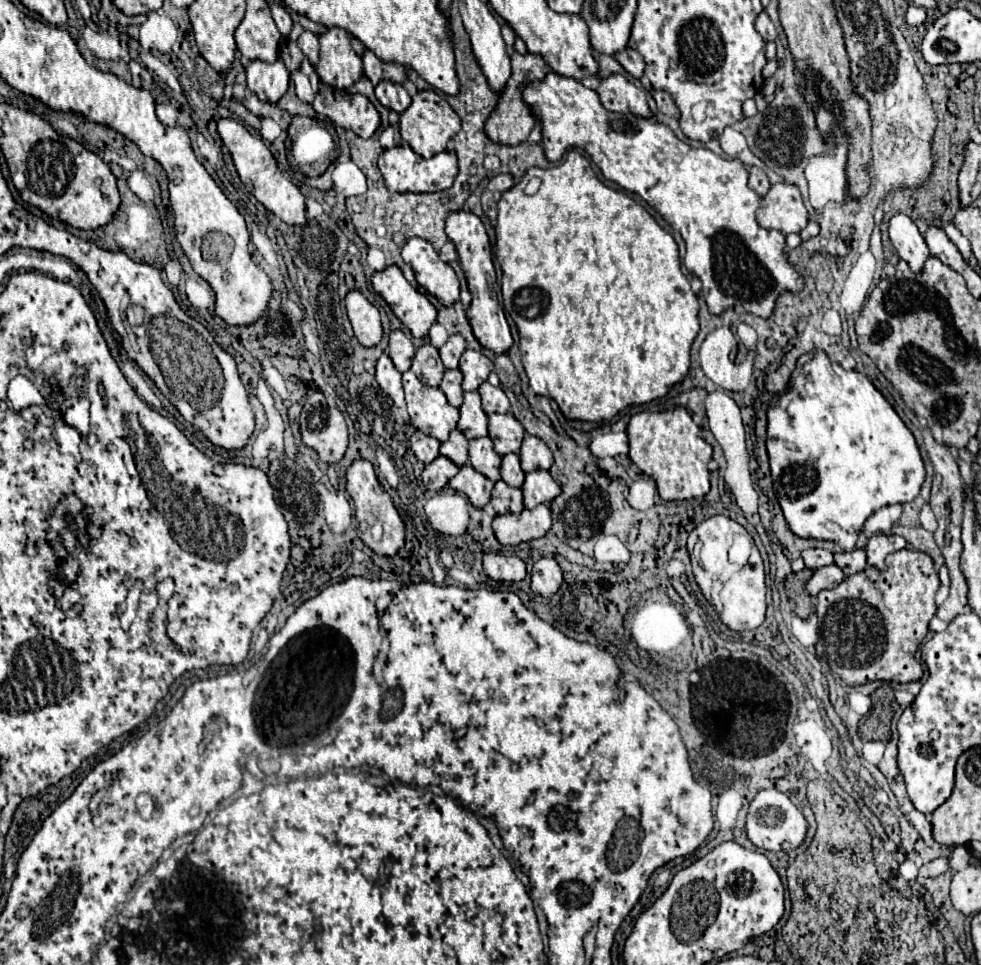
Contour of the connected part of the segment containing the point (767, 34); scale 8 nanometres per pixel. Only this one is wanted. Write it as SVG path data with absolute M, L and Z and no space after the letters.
M760 12L760 14L758 14L754 26L756 26L756 30L760 32L760 36L762 36L766 42L776 40L776 28L774 28L774 24L772 24L772 20L768 18L766 12Z

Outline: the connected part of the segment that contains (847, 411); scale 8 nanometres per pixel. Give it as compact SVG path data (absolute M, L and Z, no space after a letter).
M814 352L812 360L808 360L804 364L804 396L798 396L798 392L794 388L788 388L784 394L780 394L778 404L770 406L766 416L768 416L768 428L766 428L766 450L768 450L768 460L770 460L770 474L772 474L772 482L774 482L774 490L778 496L778 504L784 512L784 518L790 526L790 530L798 536L798 538L814 538L814 540L836 540L838 538L838 530L846 530L846 532L860 532L862 524L868 520L868 516L888 504L904 504L904 502L912 502L922 488L924 482L924 464L916 446L916 440L912 436L912 432L906 428L906 424L900 420L900 416L894 412L894 408L888 404L888 400L872 386L872 382L856 372L856 370L844 370L840 364L832 362L824 352Z

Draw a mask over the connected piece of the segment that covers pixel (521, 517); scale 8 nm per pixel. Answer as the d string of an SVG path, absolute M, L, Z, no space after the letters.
M540 504L532 510L524 508L518 516L516 514L496 516L492 522L492 530L500 544L518 546L520 542L542 538L550 530L550 524L552 524L550 508L546 504Z

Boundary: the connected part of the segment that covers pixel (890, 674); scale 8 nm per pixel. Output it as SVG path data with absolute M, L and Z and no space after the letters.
M910 548L888 554L886 566L886 570L868 566L866 570L848 576L836 588L818 594L816 616L820 620L820 640L816 644L816 654L818 658L824 658L830 670L848 686L862 686L874 680L914 682L922 678L922 664L916 658L916 650L928 632L928 622L936 614L934 596L940 586L938 572L926 552Z

